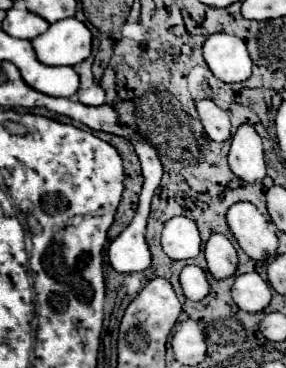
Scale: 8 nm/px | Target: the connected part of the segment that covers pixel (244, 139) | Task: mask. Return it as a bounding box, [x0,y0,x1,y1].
[228,125,266,183]

